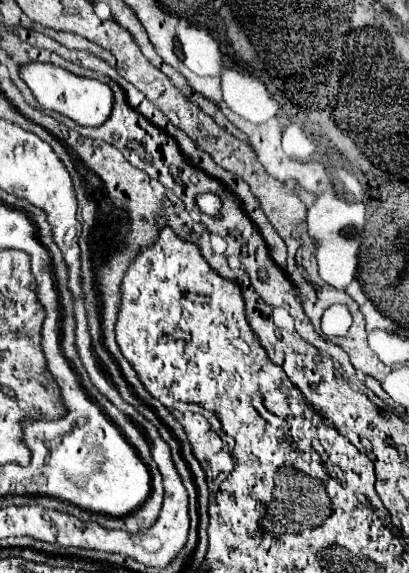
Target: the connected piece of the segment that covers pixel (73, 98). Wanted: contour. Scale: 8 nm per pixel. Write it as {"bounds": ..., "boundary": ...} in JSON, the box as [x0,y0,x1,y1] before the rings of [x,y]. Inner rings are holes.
{"bounds":[20,64,114,128],"boundary":[[[28,64],[22,68],[20,72],[22,80],[28,84],[28,88],[32,90],[32,94],[36,96],[38,104],[46,110],[54,110],[60,112],[64,116],[68,116],[70,120],[74,120],[80,126],[92,126],[98,128],[102,126],[110,114],[112,114],[112,106],[114,106],[114,94],[112,90],[92,78],[80,78],[70,74],[64,68],[52,66],[52,64]]]}

